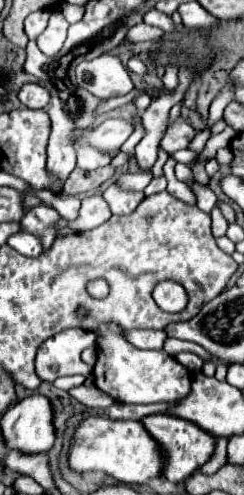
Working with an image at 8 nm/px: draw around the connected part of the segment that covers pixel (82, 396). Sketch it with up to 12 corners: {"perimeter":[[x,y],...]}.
{"perimeter":[[96,386],[72,388],[70,394],[88,408],[114,402]]}

